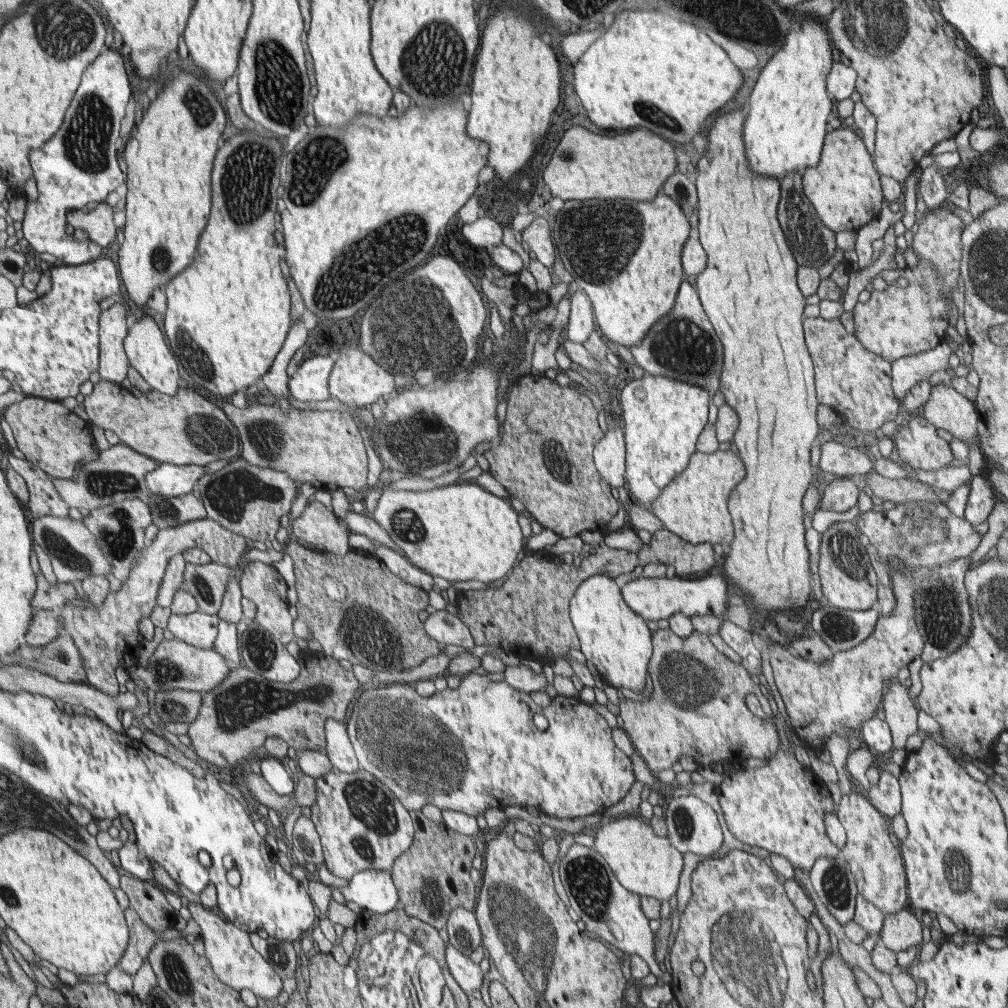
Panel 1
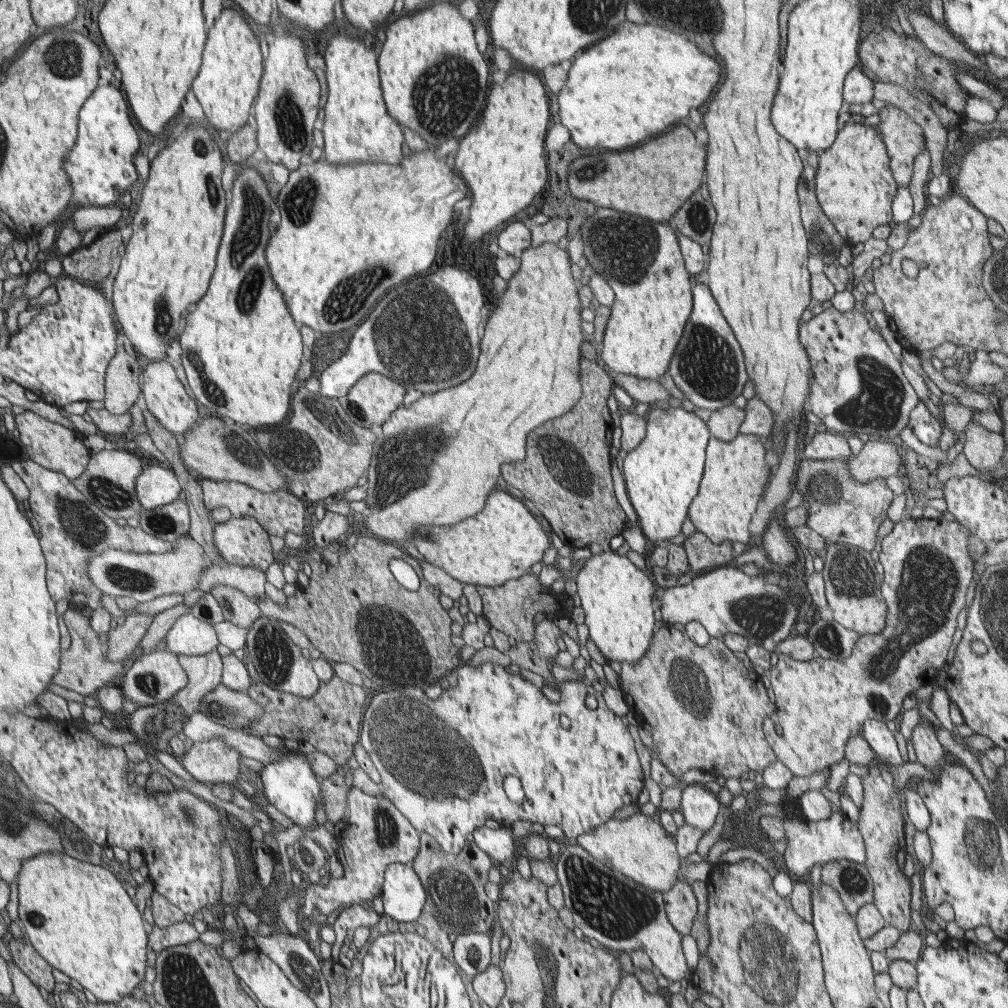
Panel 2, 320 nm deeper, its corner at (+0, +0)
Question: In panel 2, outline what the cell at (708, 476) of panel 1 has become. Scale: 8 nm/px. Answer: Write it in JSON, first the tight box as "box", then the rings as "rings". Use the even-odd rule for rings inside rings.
{"box":[689,434,772,544],"rings":[[[738,434],[732,441],[722,441],[718,438],[710,440],[706,450],[706,469],[704,480],[701,482],[700,492],[690,504],[689,520],[692,521],[698,532],[706,535],[714,544],[724,541],[742,542],[747,544],[750,540],[750,520],[754,512],[758,510],[760,496],[764,492],[764,486],[770,478],[772,466],[766,464],[766,448],[754,434]]]}

